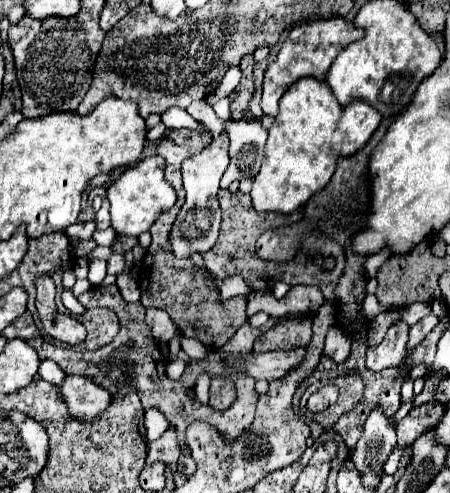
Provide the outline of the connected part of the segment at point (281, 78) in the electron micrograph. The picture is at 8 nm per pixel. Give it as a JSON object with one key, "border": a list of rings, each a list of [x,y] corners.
{"border":[[[336,16],[328,20],[314,20],[314,22],[304,22],[298,24],[290,30],[288,38],[284,40],[278,58],[268,66],[264,74],[264,94],[262,94],[262,110],[264,114],[276,116],[278,114],[278,100],[282,94],[302,76],[312,76],[318,80],[324,80],[328,68],[336,60],[338,52],[346,48],[348,44],[357,41],[352,39],[352,31],[358,28],[351,21],[344,17]]]}

